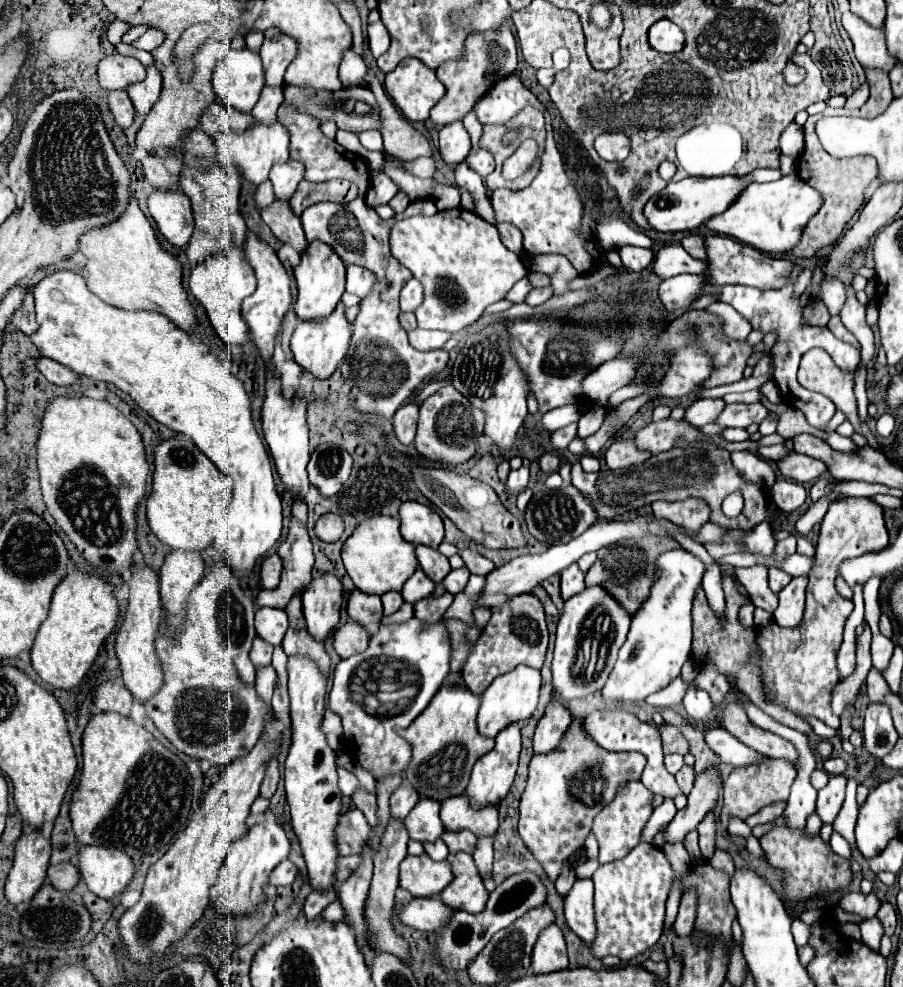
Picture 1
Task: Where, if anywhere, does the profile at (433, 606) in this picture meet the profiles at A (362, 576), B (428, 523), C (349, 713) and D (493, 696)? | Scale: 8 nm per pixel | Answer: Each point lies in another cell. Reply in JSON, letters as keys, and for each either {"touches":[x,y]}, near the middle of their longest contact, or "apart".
{"A":"apart","B":"apart","C":{"touches":[427,622]},"D":"apart"}

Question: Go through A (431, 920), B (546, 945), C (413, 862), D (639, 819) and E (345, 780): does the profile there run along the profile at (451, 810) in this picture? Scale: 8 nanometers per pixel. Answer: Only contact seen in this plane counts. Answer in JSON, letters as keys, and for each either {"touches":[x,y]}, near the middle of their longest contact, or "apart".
{"A":"apart","B":"apart","C":"apart","D":"apart","E":"apart"}

